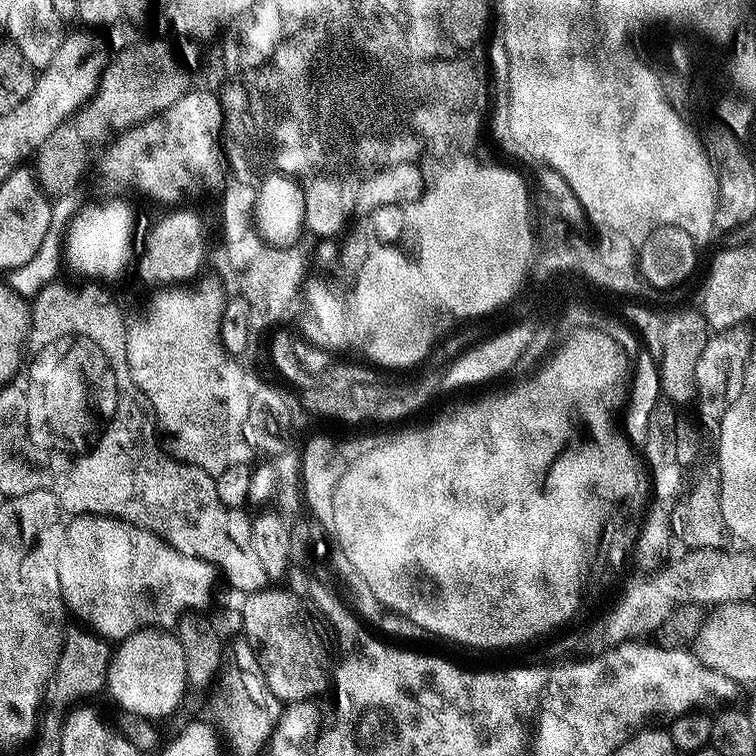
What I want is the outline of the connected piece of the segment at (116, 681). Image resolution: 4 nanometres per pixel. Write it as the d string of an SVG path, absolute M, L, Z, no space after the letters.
M139 629L133 636L119 641L118 647L112 653L112 659L108 661L107 691L112 691L113 698L125 708L124 712L128 714L132 713L153 722L160 722L163 716L170 715L179 706L180 699L184 696L184 690L186 691L188 687L183 646L177 637L168 630Z

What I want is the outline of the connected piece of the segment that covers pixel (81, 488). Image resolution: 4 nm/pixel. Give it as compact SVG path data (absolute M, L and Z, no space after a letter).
M117 411L116 424L112 424L113 439L100 444L95 456L79 460L76 464L52 463L50 479L52 484L56 484L52 493L58 498L65 513L112 516L116 520L125 520L150 530L154 535L161 536L167 544L174 546L174 550L216 565L223 579L225 576L240 594L251 594L269 587L266 570L262 570L258 557L254 555L254 546L250 546L252 521L249 513L244 508L226 506L226 502L218 498L213 473L204 472L182 460L170 459L167 451L159 452L148 440L136 440L140 436L136 429L140 424L140 416L136 412L124 411Z

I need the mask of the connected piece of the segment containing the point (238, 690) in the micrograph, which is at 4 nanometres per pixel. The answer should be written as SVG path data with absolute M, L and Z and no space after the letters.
M239 662L235 668L228 668L228 672L219 672L211 694L212 701L208 704L212 711L211 719L223 739L232 743L234 751L252 752L259 747L261 749L272 739L272 731L282 711L282 702L268 689L264 677L255 667L247 668L244 662Z

